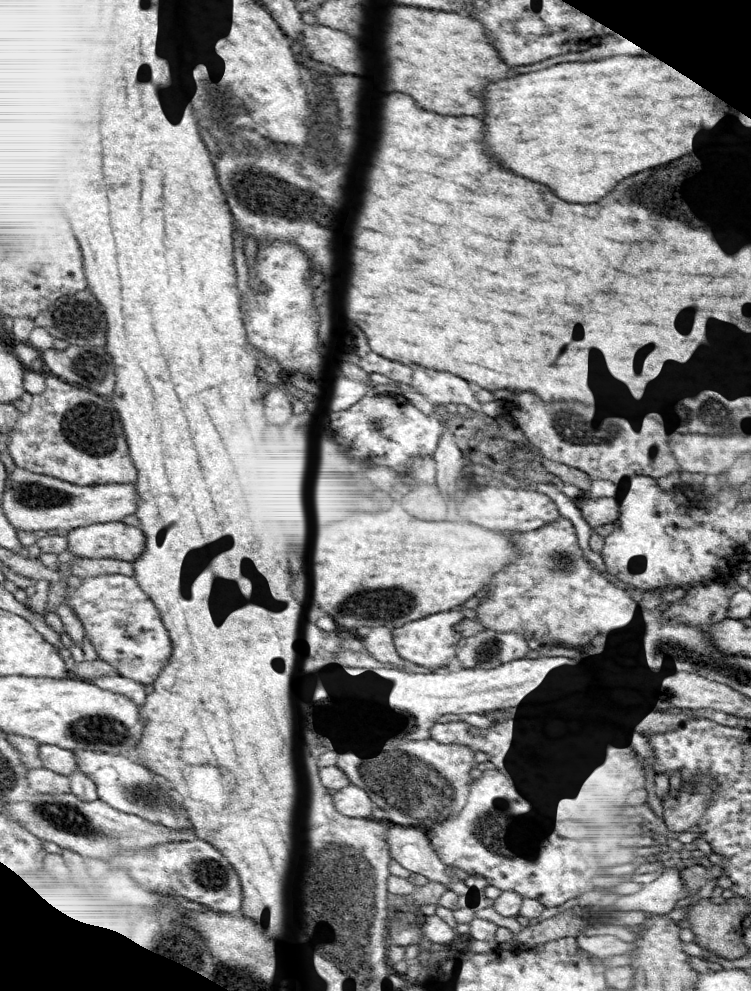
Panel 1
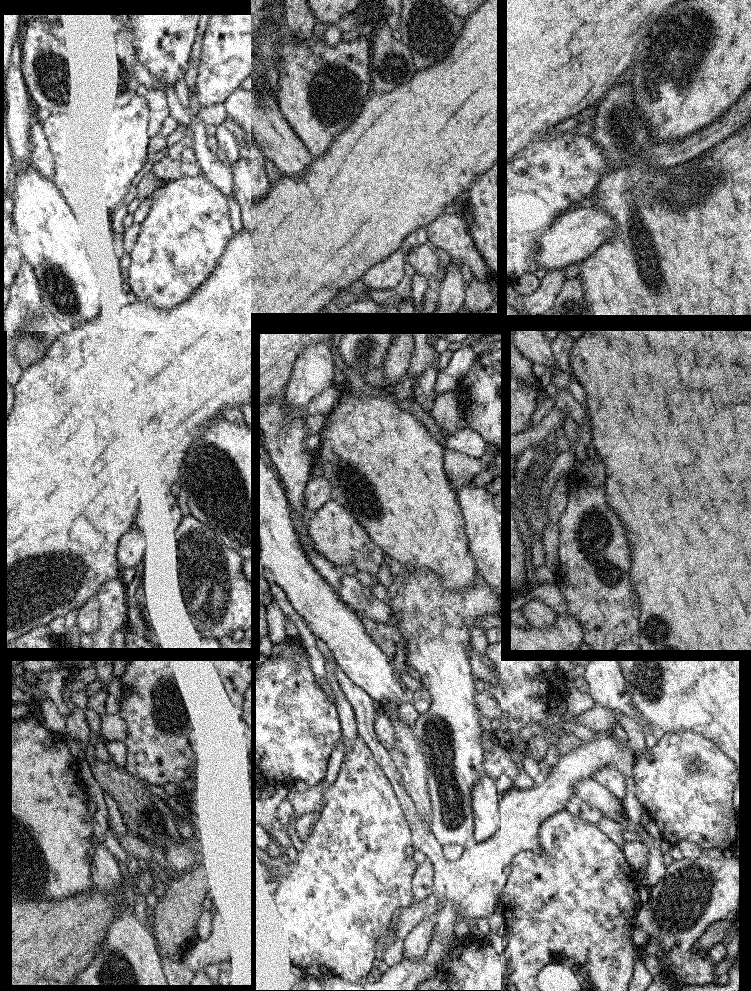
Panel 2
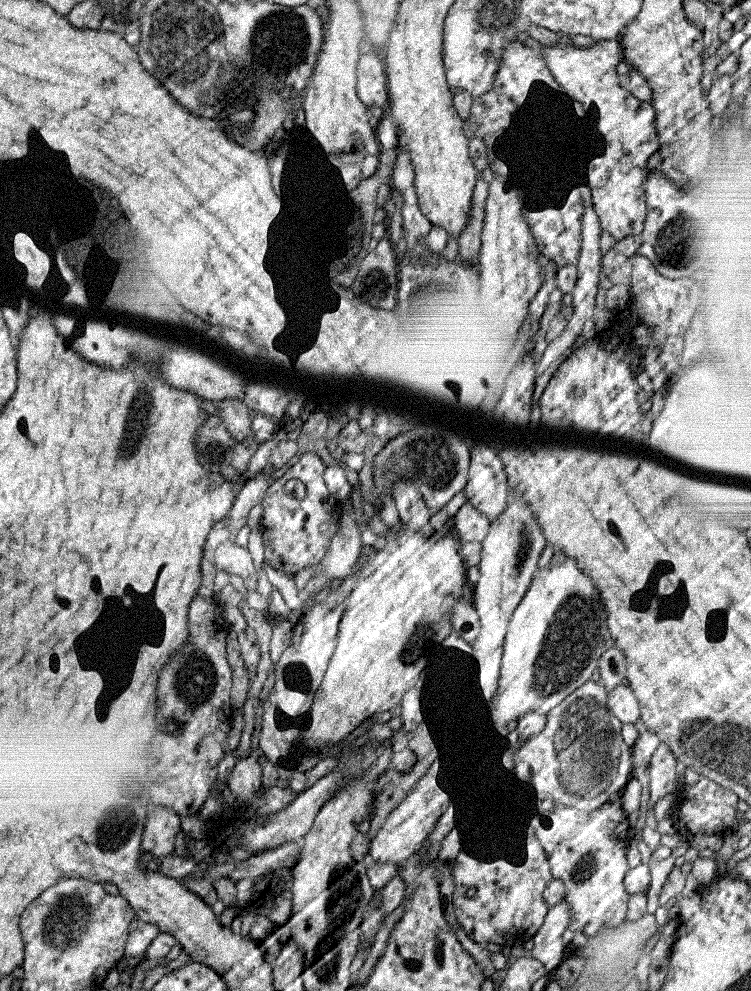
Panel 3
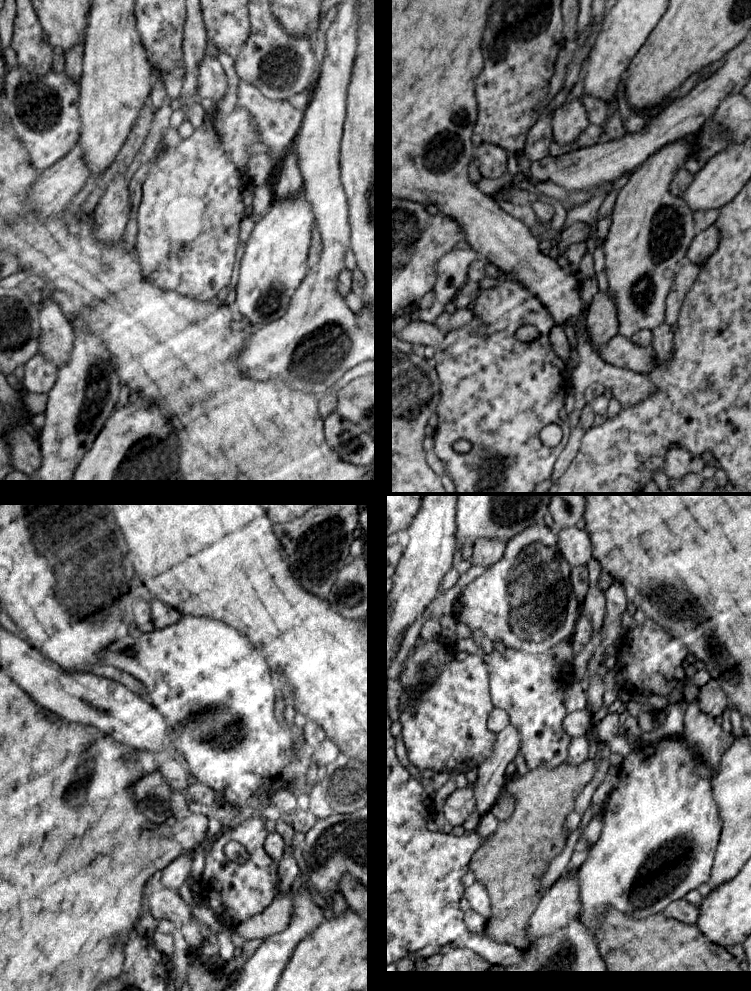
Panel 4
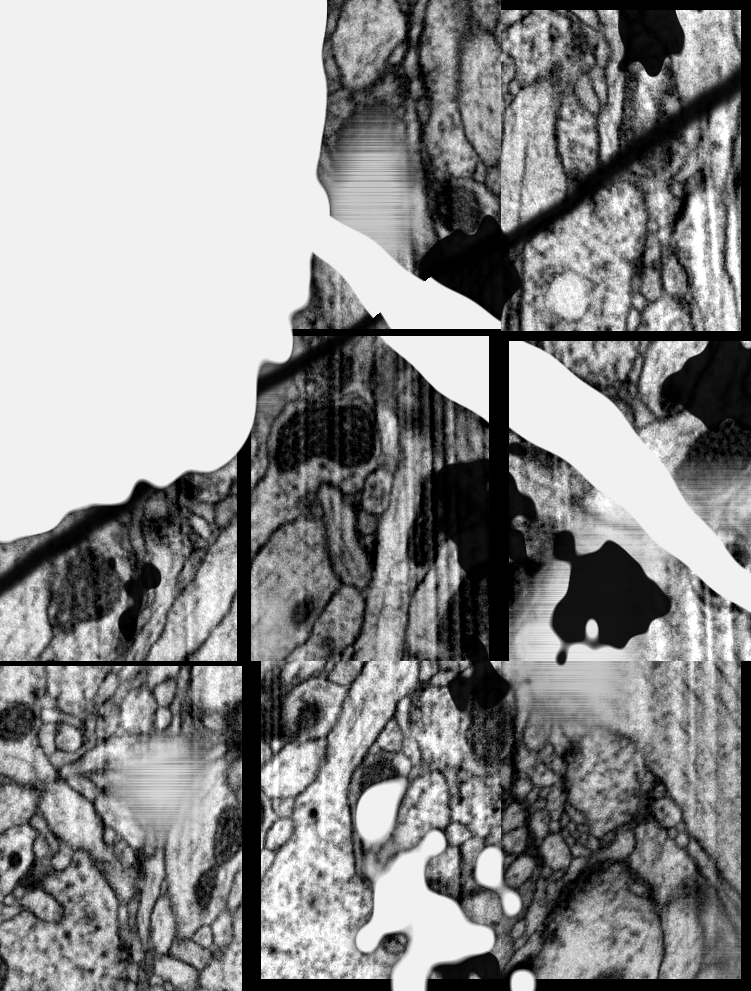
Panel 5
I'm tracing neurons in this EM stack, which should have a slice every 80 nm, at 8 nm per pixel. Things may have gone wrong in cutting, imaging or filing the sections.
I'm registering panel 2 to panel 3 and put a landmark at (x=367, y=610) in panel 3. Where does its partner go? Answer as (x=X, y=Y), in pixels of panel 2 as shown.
(x=427, y=476)

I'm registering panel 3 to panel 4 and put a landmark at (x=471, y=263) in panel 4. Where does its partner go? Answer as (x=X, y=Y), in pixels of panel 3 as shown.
(x=149, y=939)

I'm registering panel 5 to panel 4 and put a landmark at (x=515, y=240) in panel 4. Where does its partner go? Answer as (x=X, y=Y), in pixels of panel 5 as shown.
(x=84, y=821)

